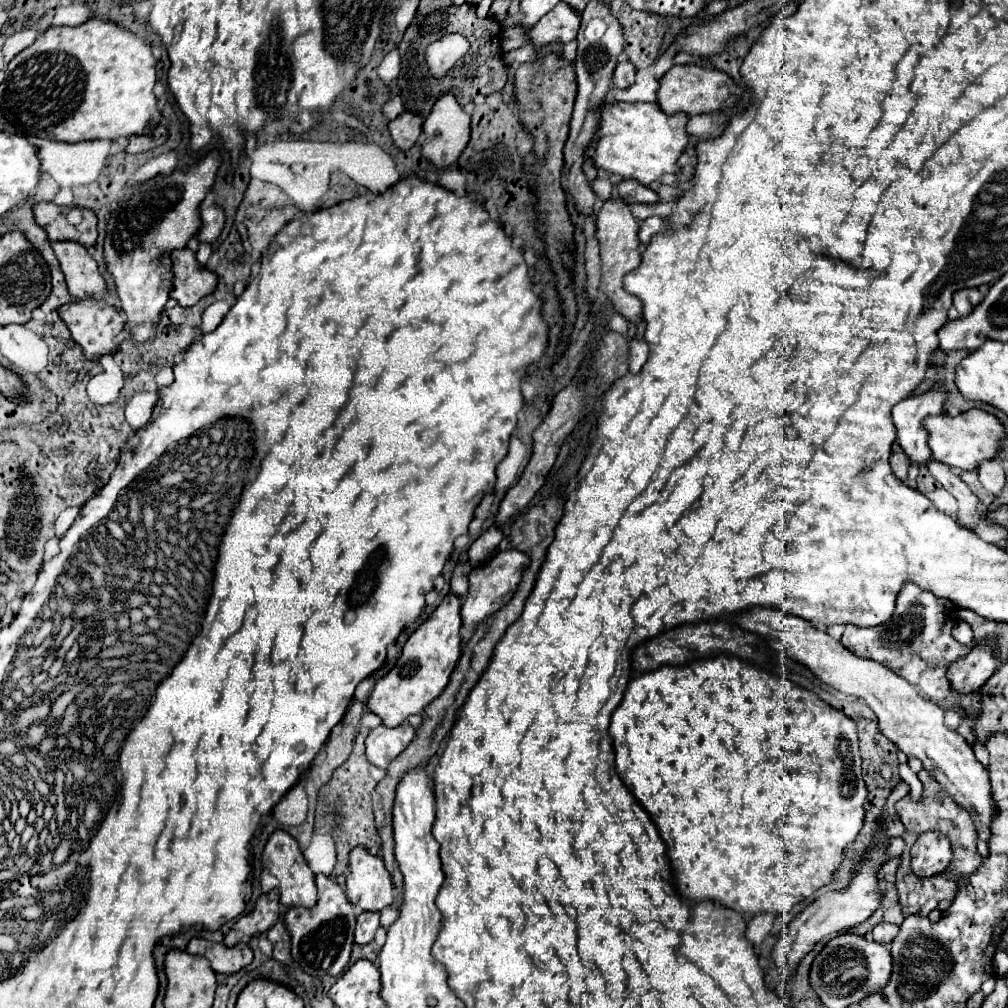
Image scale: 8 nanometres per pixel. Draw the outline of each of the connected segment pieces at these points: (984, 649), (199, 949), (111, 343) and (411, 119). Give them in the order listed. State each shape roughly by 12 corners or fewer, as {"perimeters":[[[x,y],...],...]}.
{"perimeters":[[[994,642],[950,664],[946,678],[960,694],[976,692],[998,668]],[[192,938],[186,952],[208,958],[214,972],[240,972],[254,958],[248,940],[228,948]],[[76,300],[60,316],[88,360],[114,354],[124,318],[104,300]],[[404,112],[388,124],[400,150],[410,150],[422,132],[422,120]]]}

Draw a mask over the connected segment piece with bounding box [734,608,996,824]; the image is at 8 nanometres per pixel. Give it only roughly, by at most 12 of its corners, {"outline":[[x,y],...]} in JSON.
{"outline":[[752,608],[734,622],[824,684],[864,698],[880,732],[974,820],[988,770],[944,710],[806,620]]}

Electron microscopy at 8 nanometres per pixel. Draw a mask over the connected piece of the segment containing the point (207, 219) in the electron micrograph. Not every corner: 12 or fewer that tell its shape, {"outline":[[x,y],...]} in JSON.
{"outline":[[222,206],[202,210],[200,242],[214,242],[224,228]]}

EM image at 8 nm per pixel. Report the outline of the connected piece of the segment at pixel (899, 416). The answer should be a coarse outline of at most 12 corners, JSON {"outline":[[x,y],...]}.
{"outline":[[936,384],[894,406],[898,444],[922,466],[932,460],[922,420],[942,414],[946,392]]}

